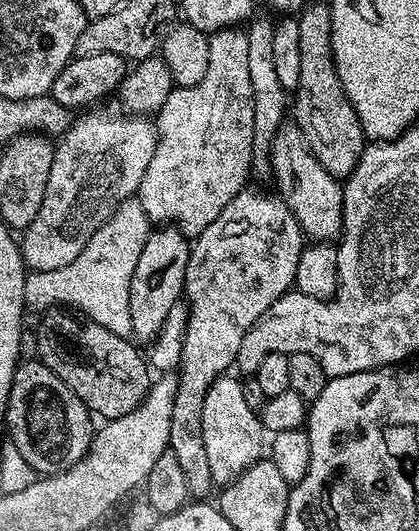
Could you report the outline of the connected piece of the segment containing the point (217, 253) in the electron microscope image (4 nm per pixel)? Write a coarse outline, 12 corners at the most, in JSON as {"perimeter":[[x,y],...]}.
{"perimeter":[[235,194],[189,249],[169,448],[215,492],[203,398],[294,287],[307,237]]}

